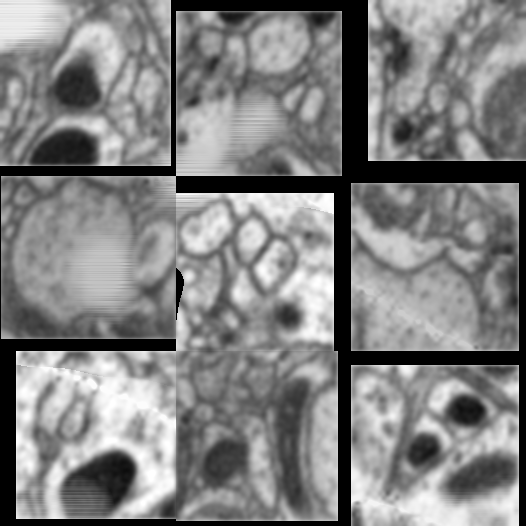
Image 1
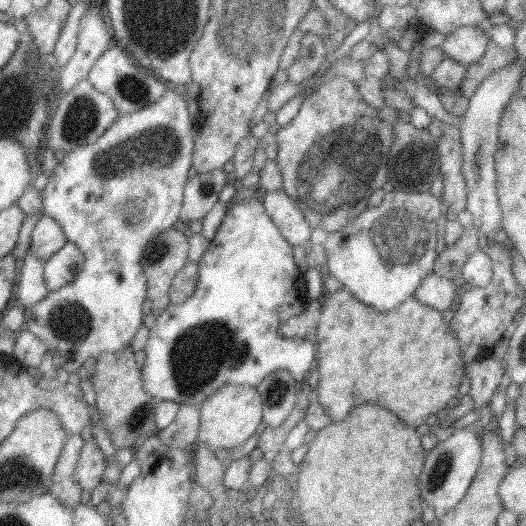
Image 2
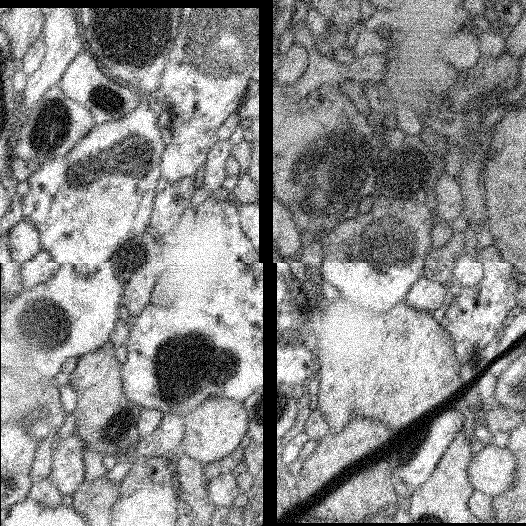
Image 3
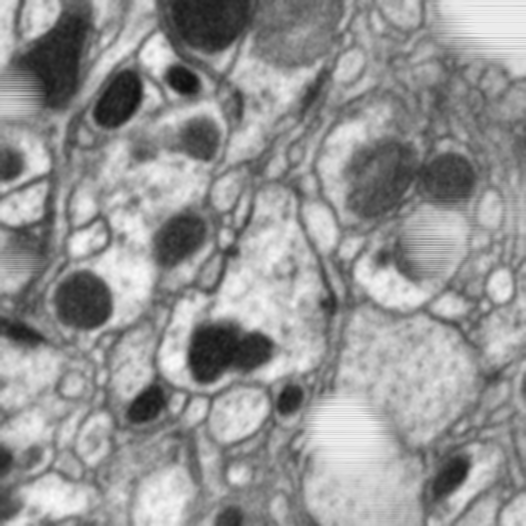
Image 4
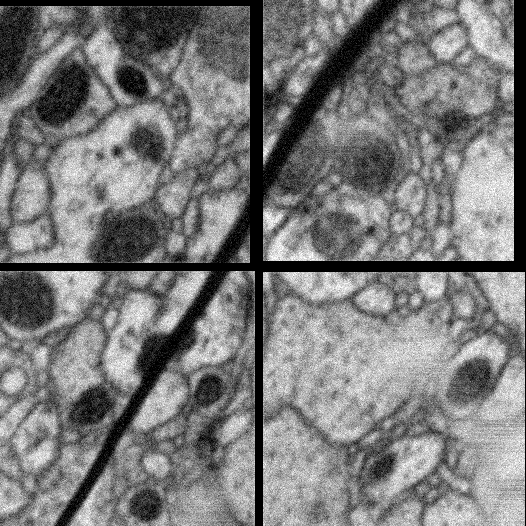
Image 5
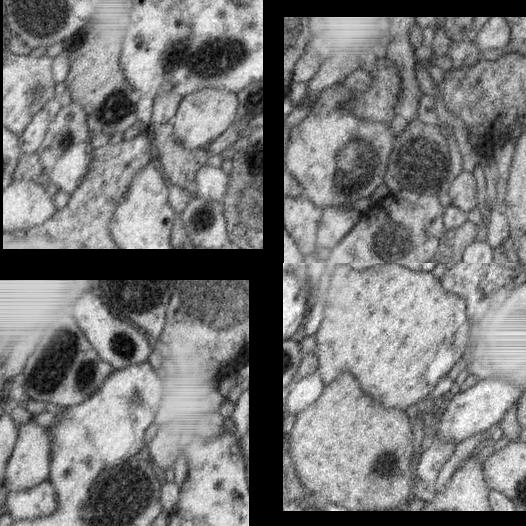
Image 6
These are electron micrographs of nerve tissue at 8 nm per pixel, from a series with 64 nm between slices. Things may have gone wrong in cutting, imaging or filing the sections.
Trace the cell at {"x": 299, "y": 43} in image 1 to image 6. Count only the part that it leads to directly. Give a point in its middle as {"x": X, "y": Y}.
{"x": 204, "y": 115}

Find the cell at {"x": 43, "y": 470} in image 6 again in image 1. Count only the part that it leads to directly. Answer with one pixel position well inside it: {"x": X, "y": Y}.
{"x": 250, "y": 240}

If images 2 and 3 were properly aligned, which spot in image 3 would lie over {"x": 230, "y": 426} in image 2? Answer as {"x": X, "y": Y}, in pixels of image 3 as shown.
{"x": 215, "y": 438}

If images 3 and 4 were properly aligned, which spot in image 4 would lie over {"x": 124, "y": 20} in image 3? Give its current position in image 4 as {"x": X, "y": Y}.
{"x": 203, "y": 0}

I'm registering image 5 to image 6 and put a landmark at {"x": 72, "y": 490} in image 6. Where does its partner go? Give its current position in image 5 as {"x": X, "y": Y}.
{"x": 75, "y": 227}

